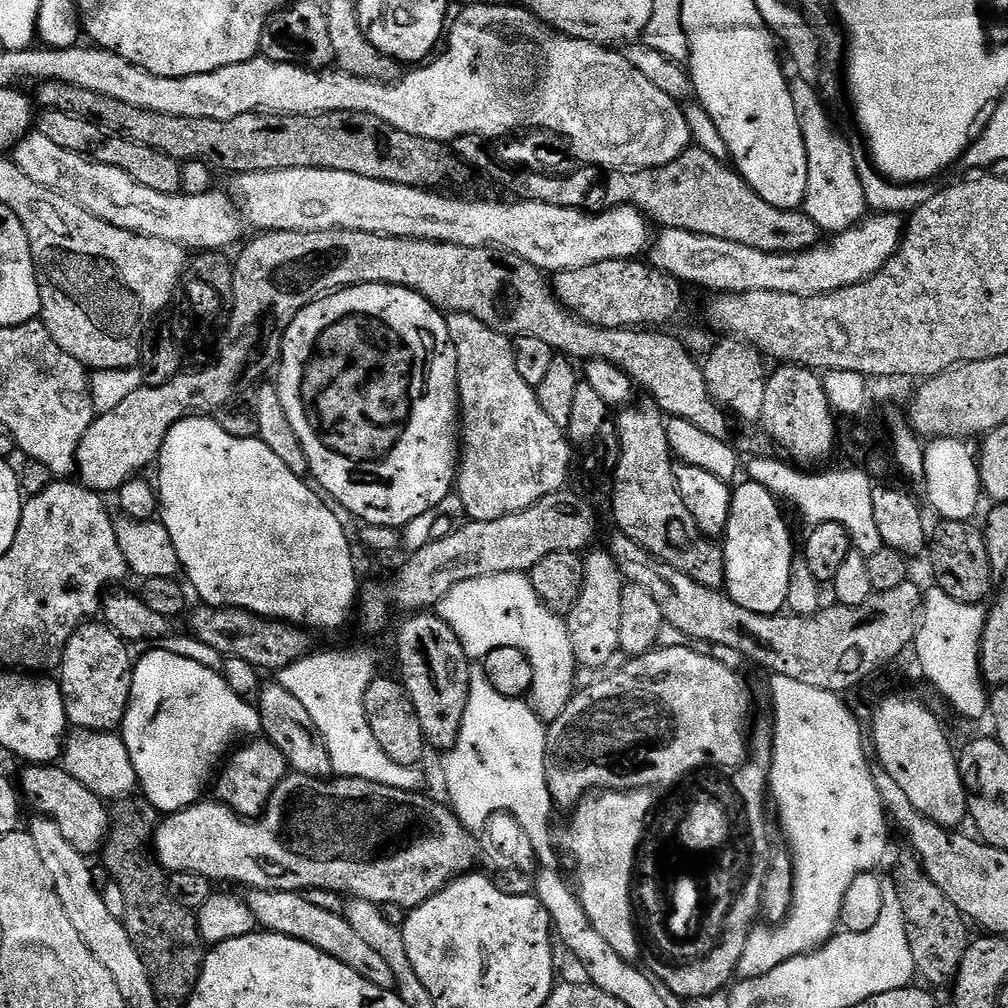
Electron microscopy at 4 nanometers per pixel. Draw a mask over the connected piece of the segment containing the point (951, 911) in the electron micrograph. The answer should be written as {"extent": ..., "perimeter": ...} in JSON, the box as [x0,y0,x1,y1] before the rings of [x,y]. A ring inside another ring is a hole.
{"extent":[896,870,970,985],"perimeter":[[[916,870],[912,877],[904,876],[896,884],[898,899],[901,903],[902,918],[905,920],[906,938],[909,939],[910,952],[914,958],[916,967],[916,976],[923,981],[925,985],[932,984],[951,985],[958,974],[958,966],[966,954],[970,943],[968,936],[969,921],[930,882],[930,878],[924,875],[923,871]]]}

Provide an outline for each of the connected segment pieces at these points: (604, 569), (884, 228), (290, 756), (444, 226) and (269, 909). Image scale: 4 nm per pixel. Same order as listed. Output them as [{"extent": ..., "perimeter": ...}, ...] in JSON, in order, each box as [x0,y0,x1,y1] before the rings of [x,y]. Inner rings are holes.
[{"extent":[566,551,625,669],"perimeter":[[[607,551],[587,553],[584,560],[584,585],[580,596],[566,616],[570,646],[576,655],[577,665],[588,668],[607,669],[620,652],[618,626],[622,626],[622,594],[625,579],[620,575],[620,567]]]},{"extent":[650,214,905,296],"perimeter":[[[872,214],[857,226],[833,235],[829,244],[821,242],[807,252],[770,254],[738,246],[738,242],[726,242],[681,228],[666,228],[651,245],[650,264],[655,271],[664,272],[688,286],[697,284],[700,288],[709,288],[712,294],[766,290],[795,296],[821,296],[861,284],[882,271],[884,263],[900,249],[905,231],[905,221],[899,215]]]},{"extent":[258,682,333,778],"perimeter":[[[279,682],[265,683],[258,692],[258,711],[260,727],[263,735],[288,759],[288,767],[293,773],[302,776],[318,776],[328,778],[333,775],[330,756],[324,740],[317,732],[310,714],[290,690],[286,690]]]},{"extent":[230,168,650,274],"perimeter":[[[299,168],[298,170],[270,170],[269,172],[241,172],[231,177],[232,188],[230,187],[230,195],[232,203],[236,205],[241,217],[245,221],[248,220],[253,224],[254,227],[260,228],[261,233],[266,232],[332,232],[335,228],[345,228],[346,230],[354,230],[355,232],[369,232],[370,234],[378,234],[379,236],[403,236],[410,240],[434,240],[437,244],[457,244],[458,246],[466,246],[467,248],[503,248],[509,252],[513,252],[514,255],[520,256],[526,262],[530,262],[534,267],[539,268],[541,272],[545,274],[555,274],[564,271],[580,270],[582,267],[593,266],[594,263],[600,263],[603,260],[631,260],[639,257],[640,251],[647,249],[650,244],[650,236],[648,240],[648,228],[650,229],[649,221],[642,215],[638,209],[629,208],[627,206],[612,206],[604,212],[601,216],[587,216],[587,211],[579,208],[559,208],[558,206],[546,206],[545,204],[529,204],[527,202],[508,202],[512,204],[475,204],[472,200],[451,200],[450,197],[444,196],[448,194],[441,194],[436,190],[425,190],[423,188],[411,188],[410,186],[402,186],[401,184],[391,184],[390,182],[378,182],[374,178],[362,178],[362,174],[346,174],[346,170],[318,170],[317,168]]]},{"extent":[246,890,396,990],"perimeter":[[[252,890],[247,893],[246,907],[249,912],[256,918],[256,923],[261,929],[277,932],[283,936],[290,938],[298,938],[302,942],[306,942],[310,946],[314,946],[318,950],[322,950],[326,954],[330,954],[334,958],[338,958],[338,962],[342,962],[346,966],[355,970],[358,974],[366,977],[370,982],[374,982],[378,987],[385,990],[395,989],[396,982],[394,974],[390,970],[390,966],[386,960],[380,957],[357,933],[354,926],[350,926],[350,922],[346,922],[343,915],[337,912],[322,910],[320,906],[314,906],[312,902],[306,902],[306,898],[299,892],[262,892]]]}]

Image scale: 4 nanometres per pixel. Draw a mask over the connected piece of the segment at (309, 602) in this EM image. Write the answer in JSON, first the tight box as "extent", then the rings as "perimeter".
{"extent":[158,414,358,632],"perimeter":[[[190,414],[177,422],[166,434],[160,451],[158,469],[160,468],[160,486],[158,484],[158,520],[162,525],[167,543],[179,560],[183,575],[188,575],[187,583],[201,596],[205,605],[214,608],[244,608],[255,616],[267,616],[269,620],[283,620],[285,624],[303,626],[305,629],[317,628],[320,632],[330,632],[343,626],[348,615],[353,615],[358,602],[358,583],[356,584],[356,564],[352,561],[353,545],[338,526],[332,514],[323,504],[321,497],[312,493],[303,484],[301,477],[270,450],[259,438],[238,438],[226,434],[215,419],[207,420],[204,414]]]}

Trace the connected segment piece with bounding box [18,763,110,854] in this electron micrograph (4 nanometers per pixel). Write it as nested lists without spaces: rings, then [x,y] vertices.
[[[29,763],[18,780],[18,788],[23,799],[36,807],[35,811],[54,821],[58,830],[62,830],[62,838],[73,844],[78,851],[91,854],[99,853],[110,831],[110,812],[105,801],[95,796],[82,782],[78,782],[63,767],[47,764]]]

